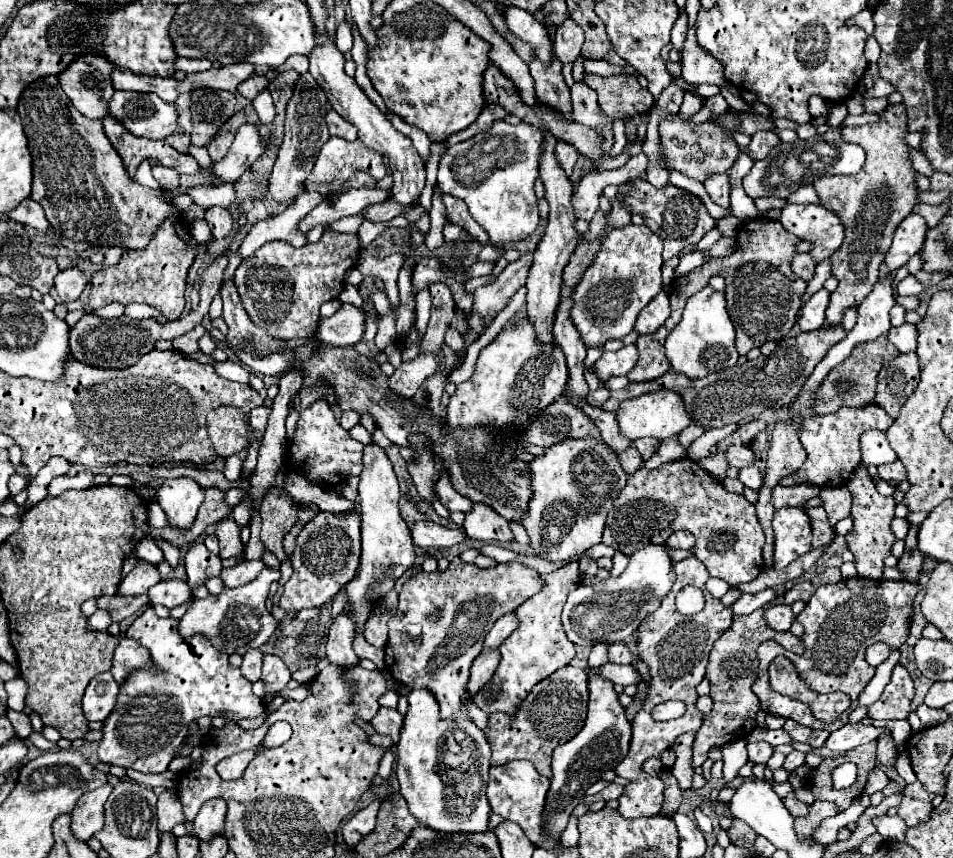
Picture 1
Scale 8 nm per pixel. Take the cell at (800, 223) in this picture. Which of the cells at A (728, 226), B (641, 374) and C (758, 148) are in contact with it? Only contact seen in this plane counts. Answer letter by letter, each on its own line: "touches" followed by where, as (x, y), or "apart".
A: apart
B: touches (788, 230)
C: apart

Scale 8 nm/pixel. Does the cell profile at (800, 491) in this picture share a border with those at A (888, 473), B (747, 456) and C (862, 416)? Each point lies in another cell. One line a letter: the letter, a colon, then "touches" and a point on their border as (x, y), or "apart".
A: apart
B: apart
C: touches (799, 484)

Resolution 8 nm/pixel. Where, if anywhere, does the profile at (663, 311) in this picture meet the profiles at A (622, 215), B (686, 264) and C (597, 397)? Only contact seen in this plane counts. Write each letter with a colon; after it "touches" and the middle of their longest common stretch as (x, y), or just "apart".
A: apart
B: apart
C: apart

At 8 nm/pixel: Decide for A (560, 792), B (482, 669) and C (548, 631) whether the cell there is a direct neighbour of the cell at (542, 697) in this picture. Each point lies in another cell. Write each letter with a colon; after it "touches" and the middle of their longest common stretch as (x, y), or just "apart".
A: touches (578, 731)
B: apart
C: touches (528, 693)

